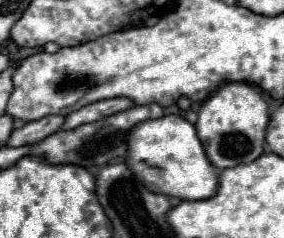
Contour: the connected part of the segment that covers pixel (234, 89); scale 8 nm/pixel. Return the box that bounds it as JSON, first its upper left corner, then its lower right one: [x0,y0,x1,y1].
[196,82,268,170]

